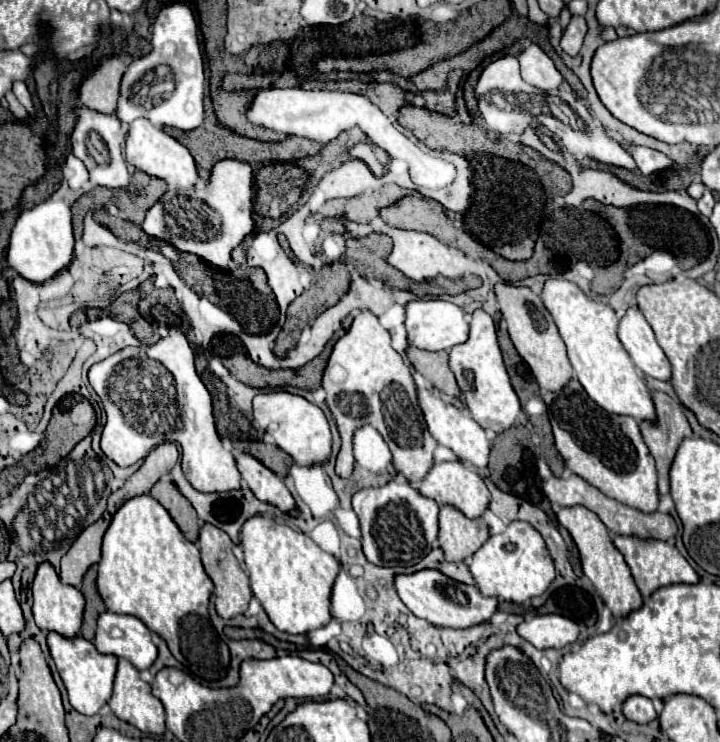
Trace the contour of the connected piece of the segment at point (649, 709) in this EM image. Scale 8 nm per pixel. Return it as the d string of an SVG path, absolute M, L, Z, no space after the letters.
M628 697L628 701L624 701L624 707L622 707L622 713L628 721L632 723L638 723L638 725L644 725L644 723L650 723L654 717L656 717L656 711L654 711L654 705L648 697Z

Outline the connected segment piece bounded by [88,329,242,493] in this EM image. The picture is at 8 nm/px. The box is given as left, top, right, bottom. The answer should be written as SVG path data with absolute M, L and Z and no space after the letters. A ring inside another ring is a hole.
M170 329L170 335L166 339L160 339L154 345L140 345L140 347L126 347L112 357L92 365L88 373L90 385L96 391L96 395L102 399L104 411L106 411L106 425L102 431L102 451L108 459L112 459L120 467L130 467L144 459L150 449L158 447L160 443L172 441L182 447L182 469L186 479L196 491L202 493L224 493L232 489L242 487L242 477L240 471L236 469L234 455L222 447L222 441L216 433L214 427L214 417L212 417L212 397L204 383L200 381L196 369L194 369L194 353L184 337L182 331ZM160 363L166 367L166 371L174 377L174 389L160 389Z

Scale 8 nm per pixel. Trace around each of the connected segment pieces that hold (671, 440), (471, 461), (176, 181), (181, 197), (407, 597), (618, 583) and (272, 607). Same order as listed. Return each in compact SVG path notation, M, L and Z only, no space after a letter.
M656 393L652 399L656 405L658 423L640 423L640 431L656 461L658 491L660 495L666 495L670 491L668 471L674 461L676 449L684 437L692 437L692 429L682 407L672 397L668 397L666 393Z
M418 389L418 399L420 399L420 407L422 407L422 413L426 417L426 423L428 423L428 431L430 435L444 447L448 447L450 451L454 451L454 455L468 463L468 465L474 465L478 469L484 469L488 467L488 455L490 455L490 441L484 433L484 429L472 421L472 417L466 413L466 411L460 411L456 409L452 403L444 401L442 395L438 391L428 391L428 389Z
M136 119L130 123L130 133L126 139L126 161L138 171L164 179L168 185L178 189L192 189L200 179L196 171L196 161L190 151L168 133L154 127L148 119Z
M236 159L218 161L212 169L210 183L196 191L168 191L148 213L142 231L184 253L194 253L208 265L228 271L232 267L230 253L246 235L256 229L252 219L254 207L254 171Z
M420 569L416 573L400 573L394 577L394 587L402 603L420 619L436 627L452 627L452 629L466 629L472 625L480 625L488 621L498 607L494 597L484 597L474 585L466 585L446 577L436 569Z
M564 507L558 511L558 521L560 521L560 525L564 525L570 531L570 535L572 535L572 539L580 551L584 575L594 583L596 591L600 593L604 603L610 607L612 615L616 619L624 619L628 613L640 609L642 607L642 595L634 583L630 567L626 565L622 553L614 547L614 543L608 535L608 529L598 519L598 515L586 507Z
M252 517L244 523L242 547L252 593L280 631L306 635L330 621L330 593L340 571L334 555L320 549L308 535L284 523L270 523L266 517Z

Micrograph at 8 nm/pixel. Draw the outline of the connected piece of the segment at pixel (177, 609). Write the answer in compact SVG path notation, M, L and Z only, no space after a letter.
M138 495L126 501L112 517L102 543L98 591L108 611L134 615L150 631L158 633L168 643L172 655L194 677L206 681L226 677L230 651L218 639L208 617L214 583L202 567L198 547L182 535L168 511L154 497Z

